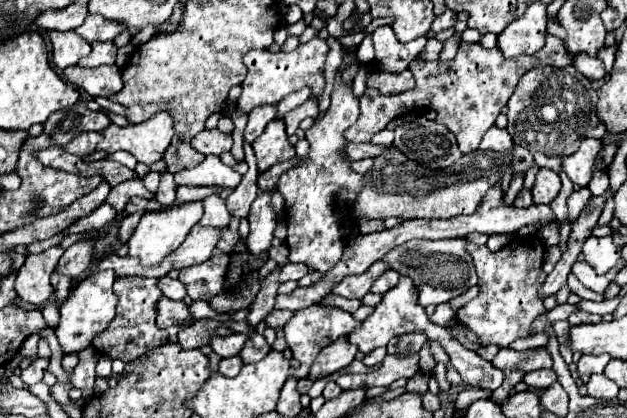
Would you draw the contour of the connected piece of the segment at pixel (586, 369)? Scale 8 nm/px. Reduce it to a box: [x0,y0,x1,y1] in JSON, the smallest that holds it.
[579,354,611,384]

